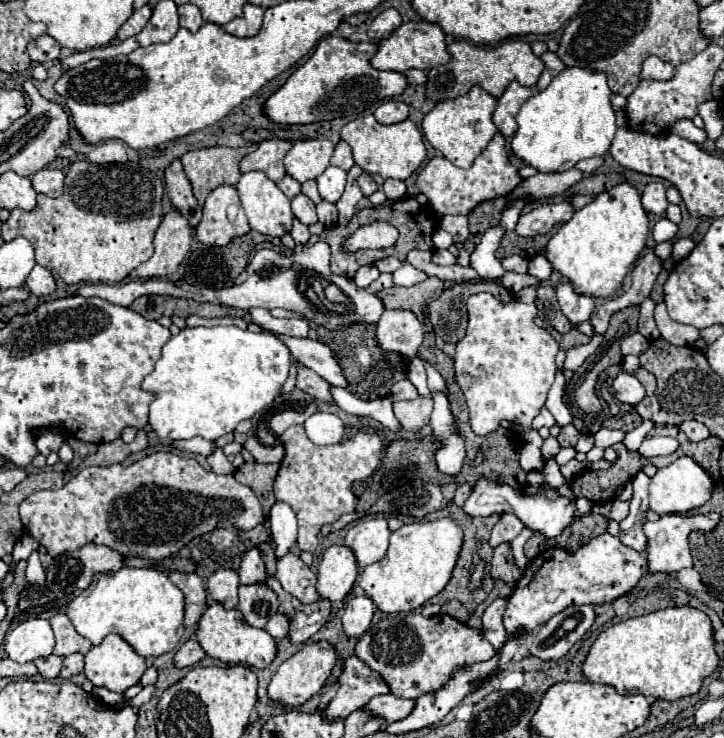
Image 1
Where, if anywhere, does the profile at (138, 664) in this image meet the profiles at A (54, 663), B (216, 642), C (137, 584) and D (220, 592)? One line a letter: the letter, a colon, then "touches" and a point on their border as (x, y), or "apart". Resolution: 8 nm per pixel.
A: apart
B: apart
C: touches (124, 640)
D: apart

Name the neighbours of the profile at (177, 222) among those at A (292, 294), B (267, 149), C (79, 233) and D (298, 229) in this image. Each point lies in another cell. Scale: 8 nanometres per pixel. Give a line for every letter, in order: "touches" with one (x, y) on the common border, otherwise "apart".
A: touches (149, 278)
B: apart
C: touches (152, 244)
D: apart

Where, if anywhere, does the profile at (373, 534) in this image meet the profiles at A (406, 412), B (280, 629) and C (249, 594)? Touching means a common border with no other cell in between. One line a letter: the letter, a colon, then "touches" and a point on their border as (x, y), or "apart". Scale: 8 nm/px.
A: apart
B: apart
C: apart

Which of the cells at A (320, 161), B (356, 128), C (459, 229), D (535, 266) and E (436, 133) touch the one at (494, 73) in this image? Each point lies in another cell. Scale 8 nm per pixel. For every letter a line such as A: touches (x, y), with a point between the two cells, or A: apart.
A: apart
B: apart
C: apart
D: apart
E: touches (468, 91)

